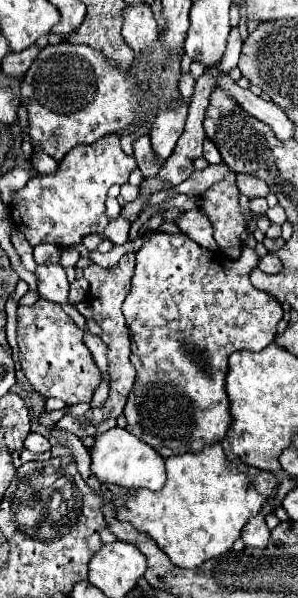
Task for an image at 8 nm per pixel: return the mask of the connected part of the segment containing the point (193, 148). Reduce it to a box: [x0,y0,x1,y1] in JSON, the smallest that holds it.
[121,67,219,223]

